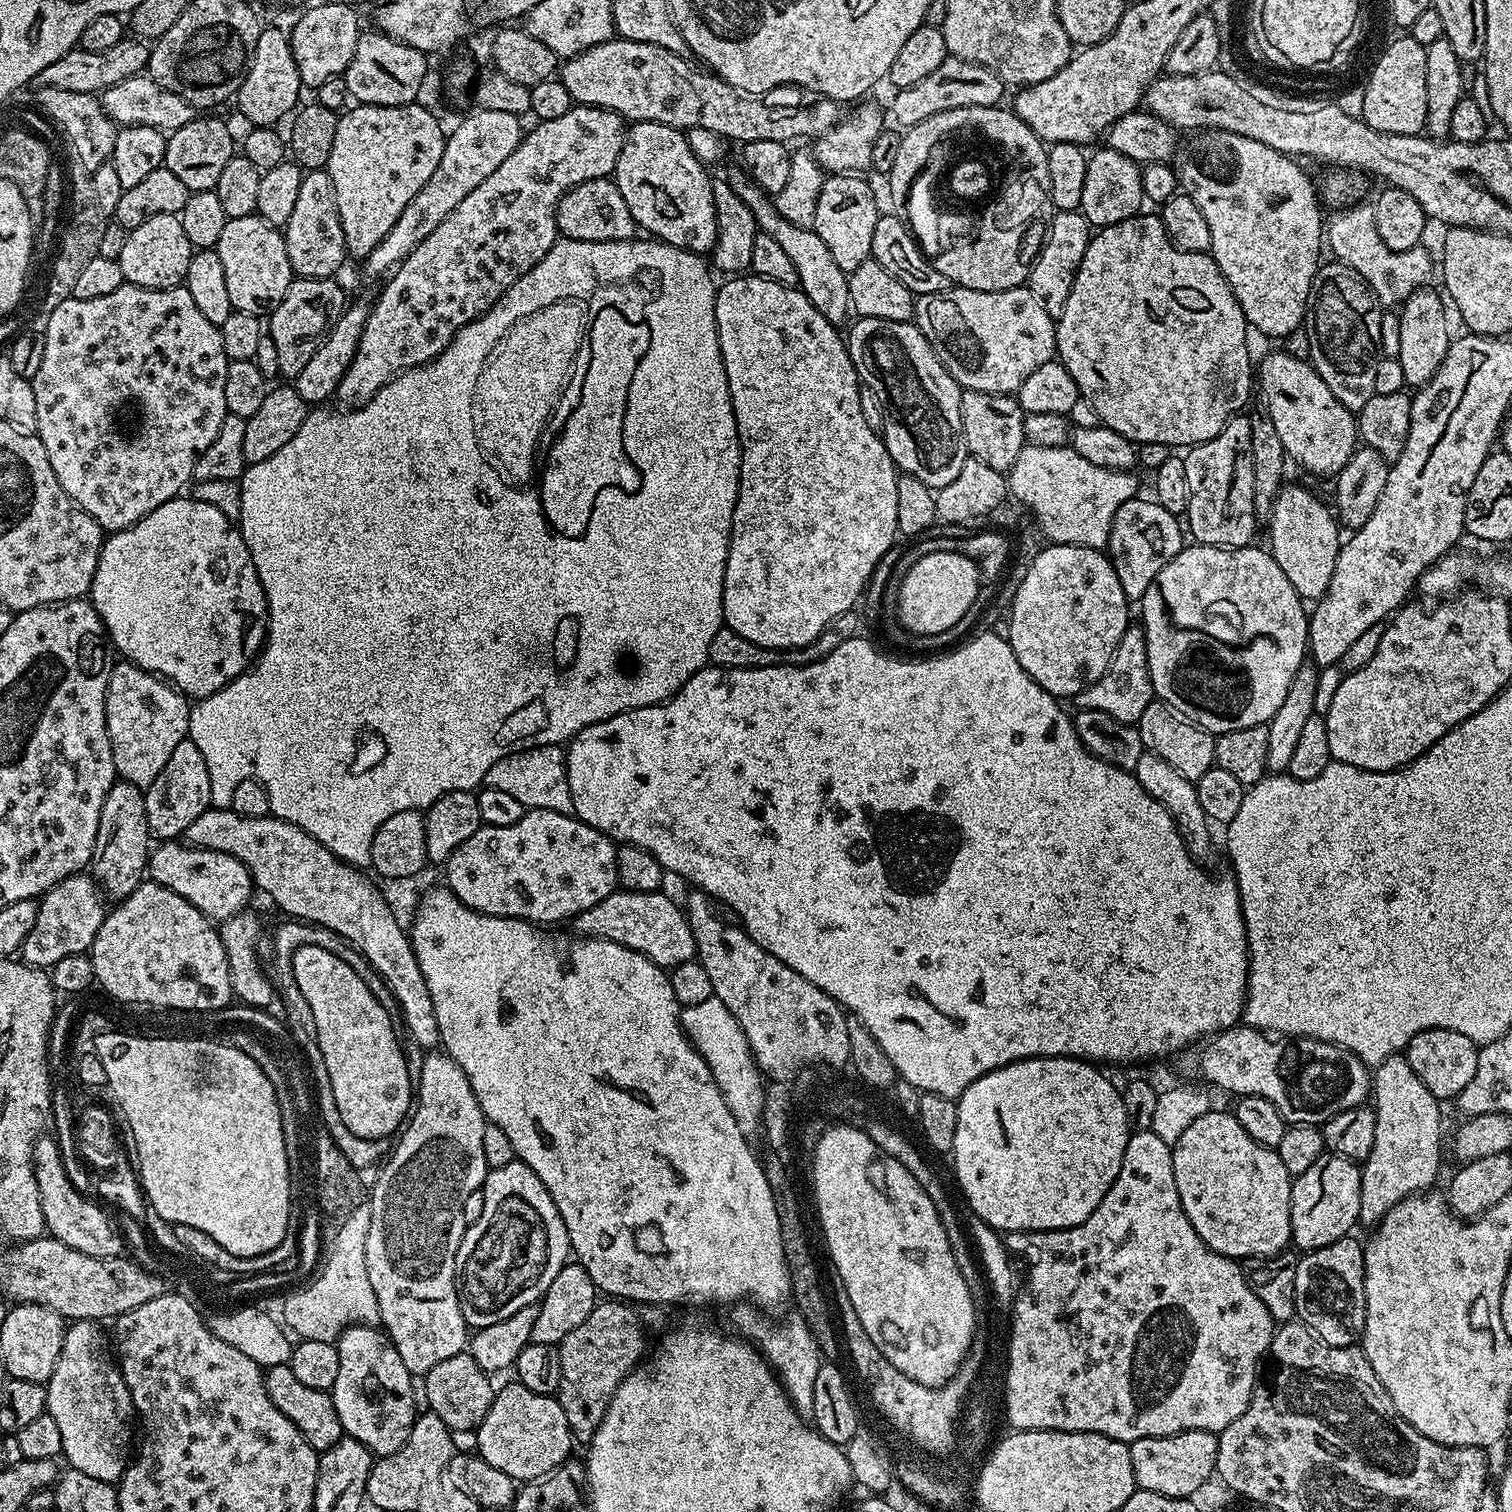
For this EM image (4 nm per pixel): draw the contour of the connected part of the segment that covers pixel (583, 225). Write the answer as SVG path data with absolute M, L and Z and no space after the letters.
M594 178L565 192L556 207L556 230L565 240L578 242L614 242L630 240L637 235L638 225L618 190L615 179Z

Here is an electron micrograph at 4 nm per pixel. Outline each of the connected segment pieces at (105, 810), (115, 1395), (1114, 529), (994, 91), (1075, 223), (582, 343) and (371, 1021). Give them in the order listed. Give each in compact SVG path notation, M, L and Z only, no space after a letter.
M117 779L106 794L106 802L102 802L102 814L98 822L96 847L90 872L101 893L112 902L125 900L146 876L150 855L150 843L148 844L150 833L146 822L144 794L145 789Z
M78 1320L67 1325L64 1333L64 1345L60 1351L60 1357L56 1363L54 1374L47 1380L46 1387L48 1390L48 1407L46 1409L47 1415L54 1418L54 1422L58 1425L58 1430L62 1434L62 1456L63 1459L68 1459L67 1467L74 1471L81 1471L83 1474L88 1474L92 1478L100 1479L104 1483L115 1485L120 1477L124 1475L125 1468L130 1463L130 1453L134 1448L134 1440L132 1444L132 1420L134 1424L134 1409L132 1407L132 1395L126 1386L126 1382L122 1378L117 1361L114 1359L114 1352L109 1347L110 1340L104 1337L104 1332L99 1323L95 1320Z
M1132 497L1118 508L1118 513L1111 524L1107 547L1118 580L1122 583L1123 592L1134 602L1144 596L1150 582L1157 577L1162 567L1168 565L1184 547L1181 521L1160 504L1148 504L1141 498Z
M948 55L946 62L932 71L922 82L914 82L914 86L901 88L892 100L892 116L900 123L901 129L918 126L926 118L934 114L942 114L942 110L958 110L962 106L997 106L1004 96L1006 85L1003 80L969 60L963 60L954 55Z
M1079 210L1074 212L1057 211L1055 215L1056 217L1050 220L1047 225L1046 239L1043 241L1040 255L1032 261L1032 271L1028 274L1026 287L1034 294L1034 298L1038 298L1038 302L1044 304L1046 314L1050 314L1053 318L1059 318L1064 309L1070 286L1078 274L1078 266L1082 262L1082 254L1086 254L1086 246L1090 239L1090 225L1088 219L1084 217L1084 213Z
M560 301L552 304L550 307L538 310L534 314L530 314L525 320L513 326L503 338L496 343L494 350L486 358L486 362L482 366L482 374L478 374L478 386L474 394L474 402L472 403L472 417L474 418L474 426L476 427L476 440L483 449L488 460L493 463L496 470L505 476L507 483L513 486L524 486L524 483L532 476L534 468L534 456L536 447L540 444L540 434L544 430L544 423L548 420L548 415L556 408L556 403L560 400L560 417L561 421L568 420L572 411L578 406L580 395L582 394L582 382L586 378L586 370L590 366L590 342L584 340L584 316L580 316L580 308L572 308L568 301Z
M302 946L297 950L292 960L290 979L298 982L298 994L306 998L306 1002L310 1002L318 1050L326 1062L329 1088L334 1090L340 1126L346 1126L351 1133L362 1139L391 1137L391 1132L395 1133L405 1123L414 1104L414 1076L413 1073L412 1076L408 1073L408 1060L400 1049L400 1040L396 1037L395 1026L392 1025L393 1013L387 1012L382 1002L378 1002L378 998L370 994L370 986L366 986L366 982L362 982L362 978L354 974L349 964L342 962L337 954L319 946Z

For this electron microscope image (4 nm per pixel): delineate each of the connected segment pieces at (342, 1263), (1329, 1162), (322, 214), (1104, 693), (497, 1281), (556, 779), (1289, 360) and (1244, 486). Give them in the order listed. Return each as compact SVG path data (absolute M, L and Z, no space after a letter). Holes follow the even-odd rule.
M365 1202L349 1217L339 1221L340 1229L333 1234L332 1245L329 1248L327 1245L322 1267L312 1280L316 1281L285 1298L282 1323L293 1337L314 1342L333 1342L332 1330L338 1330L338 1324L346 1320L369 1326L379 1321L378 1298L374 1298L374 1286L370 1286L370 1274L366 1274L366 1234L370 1234L371 1209L371 1203Z
M1325 1151L1324 1155L1318 1158L1318 1162L1314 1162L1310 1170L1306 1170L1306 1174L1293 1179L1290 1202L1291 1243L1297 1244L1297 1249L1313 1252L1315 1248L1330 1246L1330 1242L1342 1239L1353 1231L1352 1227L1357 1227L1360 1218L1360 1170L1361 1165L1357 1161Z
M308 170L304 172L298 199L290 213L290 222L282 229L286 242L286 254L290 258L293 273L300 278L327 280L335 277L348 256L346 238L342 234L342 222L338 218L338 202L334 198L334 186L327 171Z
M1129 626L1124 631L1124 636L1120 639L1120 645L1116 648L1114 660L1115 662L1105 670L1098 682L1094 682L1074 697L1075 707L1077 709L1102 710L1106 714L1110 714L1112 718L1118 718L1118 722L1136 724L1140 719L1142 710L1146 710L1146 706L1150 706L1150 702L1154 698L1152 679L1148 677L1148 659L1146 658L1143 627ZM1131 652L1136 652L1136 657L1132 660L1133 668L1124 664Z
M515 1159L506 1166L491 1169L483 1182L482 1189L484 1191L482 1214L478 1217L478 1222L465 1227L456 1259L456 1293L460 1299L464 1320L473 1329L494 1326L494 1322L502 1322L510 1318L510 1314L522 1310L522 1306L537 1303L550 1286L550 1282L554 1282L558 1270L562 1270L570 1260L568 1231L562 1222L562 1214L558 1214L558 1206L554 1206L554 1198L550 1198L546 1186L542 1186L538 1174L534 1174L530 1166ZM512 1214L516 1216L516 1224L514 1224L516 1230L508 1228L510 1220L514 1220L510 1218Z
M547 744L537 748L527 748L514 754L506 754L506 758L498 758L490 770L486 770L484 784L494 790L502 790L511 794L526 810L550 810L558 814L571 816L574 813L574 802L570 794L568 781L568 765L566 752L559 744Z
M1285 350L1272 352L1258 364L1258 388L1264 391L1270 418L1274 418L1274 430L1282 438L1287 459L1301 464L1316 476L1335 478L1356 453L1358 447L1358 420L1353 412L1334 394L1308 360L1292 357Z
M1247 415L1230 417L1226 426L1214 438L1193 444L1184 456L1186 483L1190 485L1190 502L1186 513L1186 528L1198 544L1212 544L1215 548L1246 548L1253 543L1258 517L1254 510L1254 466L1250 450L1250 422Z

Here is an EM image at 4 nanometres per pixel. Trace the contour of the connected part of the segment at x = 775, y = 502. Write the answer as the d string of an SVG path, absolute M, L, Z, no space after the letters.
M740 274L728 278L716 289L714 318L718 326L718 346L722 350L722 362L726 366L726 382L730 386L730 398L734 406L734 418L738 426L740 439L740 489L734 506L732 519L732 541L728 547L728 561L724 575L724 624L734 634L742 634L746 642L754 642L763 648L787 650L801 648L822 630L838 614L853 611L857 607L856 599L864 592L868 579L876 572L880 559L898 540L898 469L892 463L886 450L881 433L868 425L868 416L864 413L864 400L860 397L862 385L860 375L848 353L843 335L838 333L837 325L831 324L811 304L799 287L779 284L773 280L763 280L755 274Z

